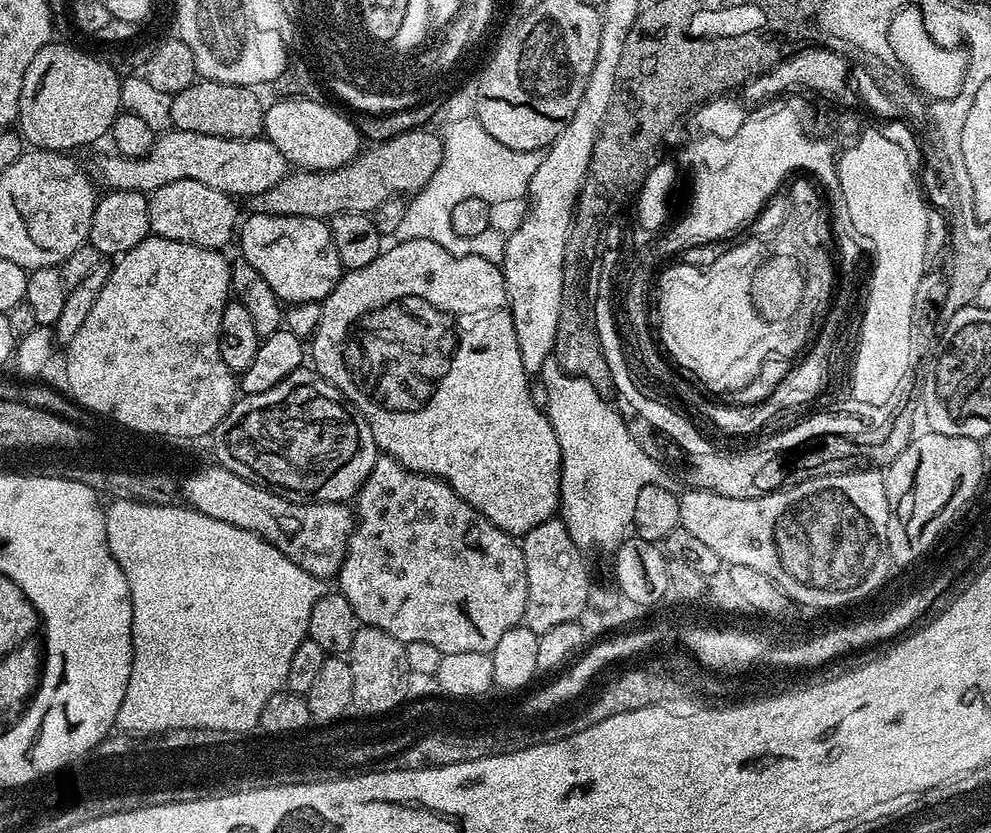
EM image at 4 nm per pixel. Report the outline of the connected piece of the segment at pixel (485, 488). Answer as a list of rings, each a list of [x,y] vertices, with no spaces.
[[[401,240],[393,243],[393,248],[385,247],[381,251],[378,258],[374,258],[374,262],[370,262],[370,266],[362,266],[361,268],[353,268],[345,271],[341,275],[340,281],[334,286],[334,290],[329,296],[322,301],[320,309],[322,310],[322,318],[318,321],[318,330],[316,335],[310,341],[310,360],[313,360],[315,371],[323,380],[331,382],[338,391],[343,394],[345,400],[360,412],[366,418],[366,422],[370,426],[370,434],[374,434],[374,442],[377,449],[385,456],[393,456],[402,466],[406,466],[410,470],[420,472],[424,476],[436,476],[439,480],[444,480],[450,487],[459,494],[463,500],[470,502],[470,506],[474,506],[474,510],[478,510],[486,518],[490,518],[490,522],[494,522],[494,526],[498,526],[504,532],[508,532],[517,538],[523,537],[525,532],[534,530],[534,526],[538,526],[542,522],[553,519],[557,515],[560,507],[560,467],[562,466],[562,454],[558,446],[558,438],[554,434],[554,426],[548,421],[548,413],[534,406],[533,400],[530,399],[530,390],[528,383],[530,374],[522,366],[522,354],[518,350],[518,338],[514,334],[514,322],[512,321],[512,311],[508,308],[508,295],[506,294],[506,286],[504,285],[504,273],[500,264],[490,262],[481,256],[455,256],[450,254],[450,250],[446,250],[442,246],[438,246],[438,242],[430,242],[429,240]]]

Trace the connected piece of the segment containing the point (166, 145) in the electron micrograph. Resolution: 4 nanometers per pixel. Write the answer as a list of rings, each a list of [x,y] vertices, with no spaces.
[[[179,130],[163,133],[146,156],[111,155],[100,164],[99,183],[104,183],[103,187],[108,190],[130,190],[145,194],[151,194],[170,182],[193,180],[214,186],[214,190],[233,198],[251,198],[282,182],[282,178],[290,171],[287,158],[280,153],[278,146],[266,138],[239,140]]]

